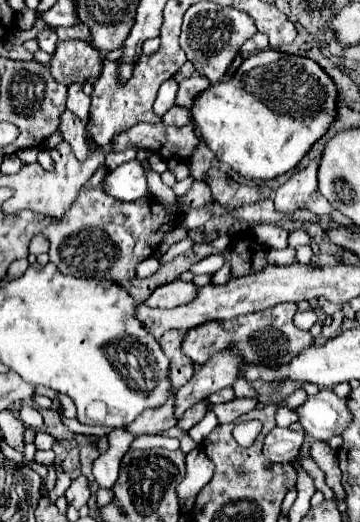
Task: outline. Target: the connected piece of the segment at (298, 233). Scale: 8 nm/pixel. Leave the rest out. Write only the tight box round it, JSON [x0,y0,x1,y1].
[288,230,310,248]

